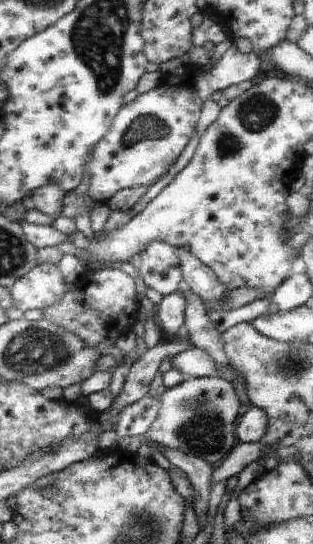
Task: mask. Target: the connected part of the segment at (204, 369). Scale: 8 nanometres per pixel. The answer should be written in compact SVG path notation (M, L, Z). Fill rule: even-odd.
M191 348L185 352L176 354L170 361L172 367L176 367L194 378L214 378L218 375L218 365L213 357L210 357L206 351L202 349Z

